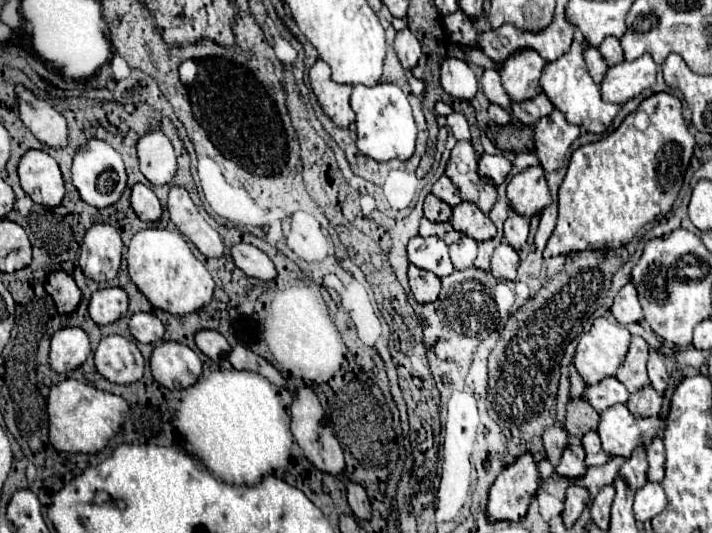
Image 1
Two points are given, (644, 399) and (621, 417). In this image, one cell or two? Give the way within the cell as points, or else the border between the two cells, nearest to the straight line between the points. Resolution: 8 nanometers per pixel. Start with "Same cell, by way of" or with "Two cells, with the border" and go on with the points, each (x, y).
Two cells, with the border (626, 404), (627, 408), (629, 408), (629, 410), (632, 413), (635, 413), (636, 415), (642, 417), (659, 415)

